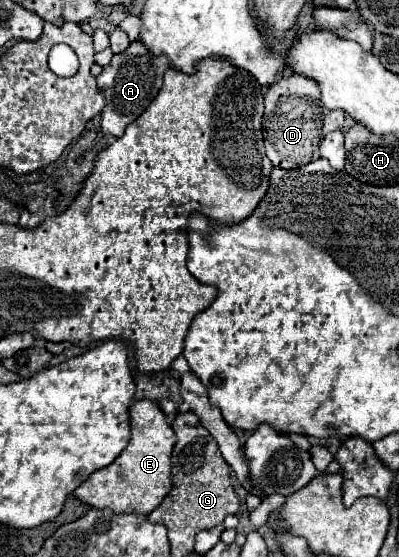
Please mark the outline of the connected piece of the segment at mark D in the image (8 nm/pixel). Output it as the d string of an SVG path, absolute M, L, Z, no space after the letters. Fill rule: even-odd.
M292 74L284 76L278 82L268 86L268 92L264 94L264 144L266 144L266 156L270 162L278 168L300 168L304 164L310 164L318 158L318 146L324 134L330 130L338 130L344 126L344 112L342 110L328 110L318 104L320 100L320 88L318 82L312 79Z

